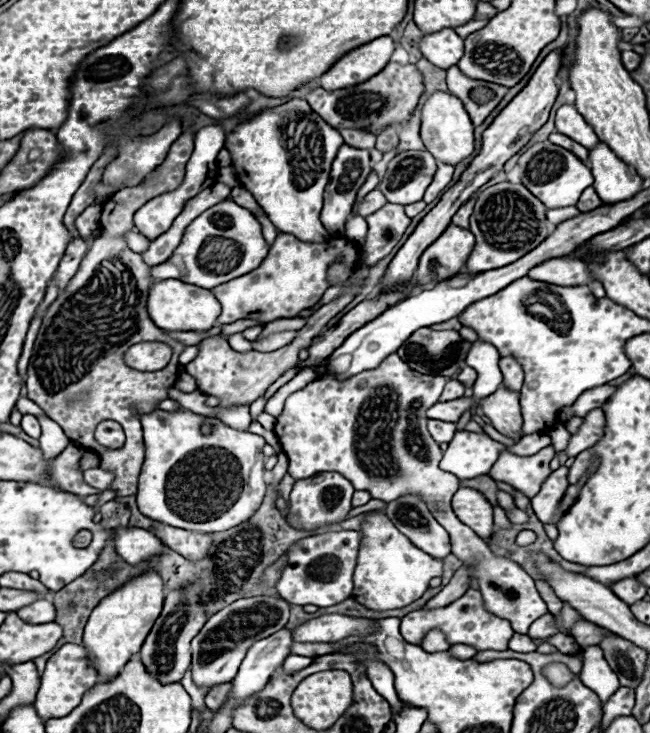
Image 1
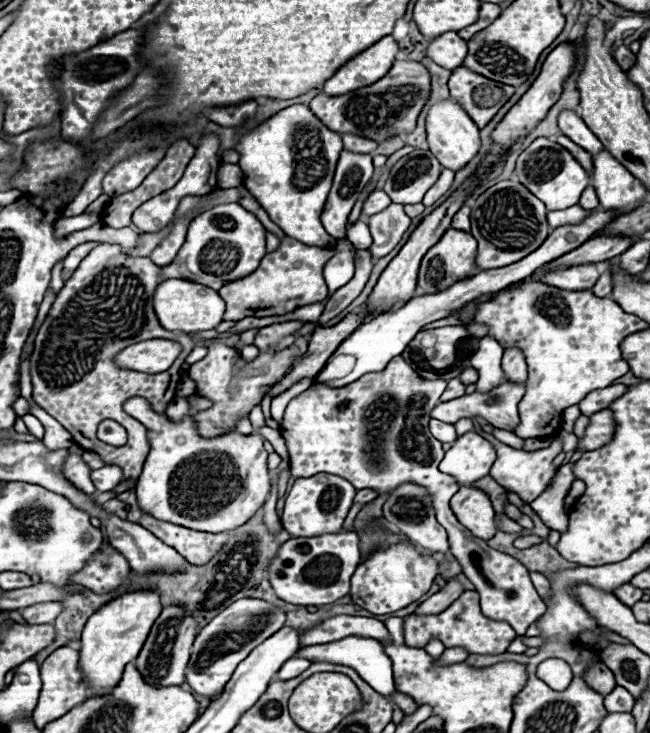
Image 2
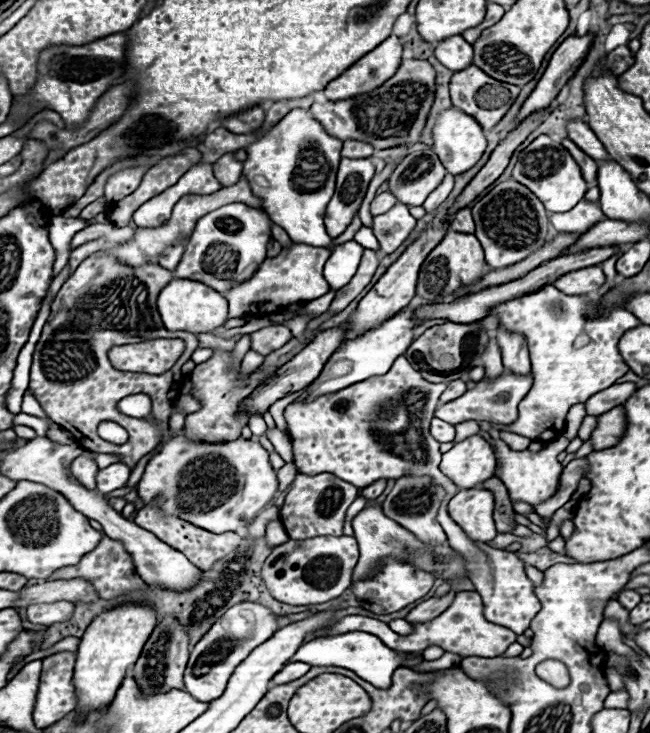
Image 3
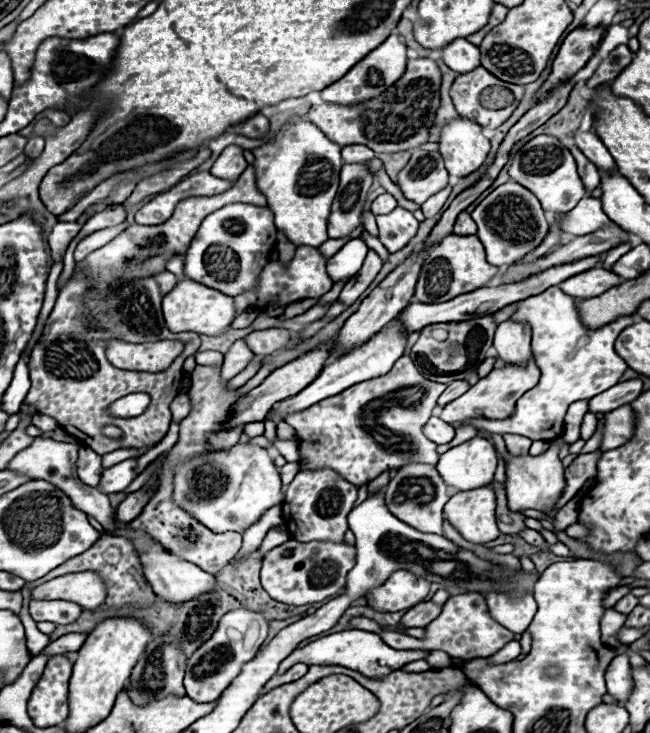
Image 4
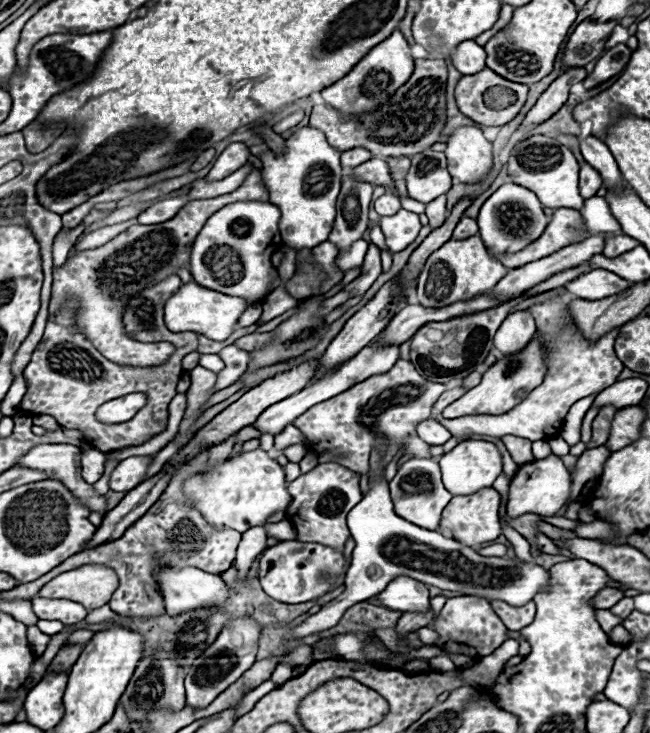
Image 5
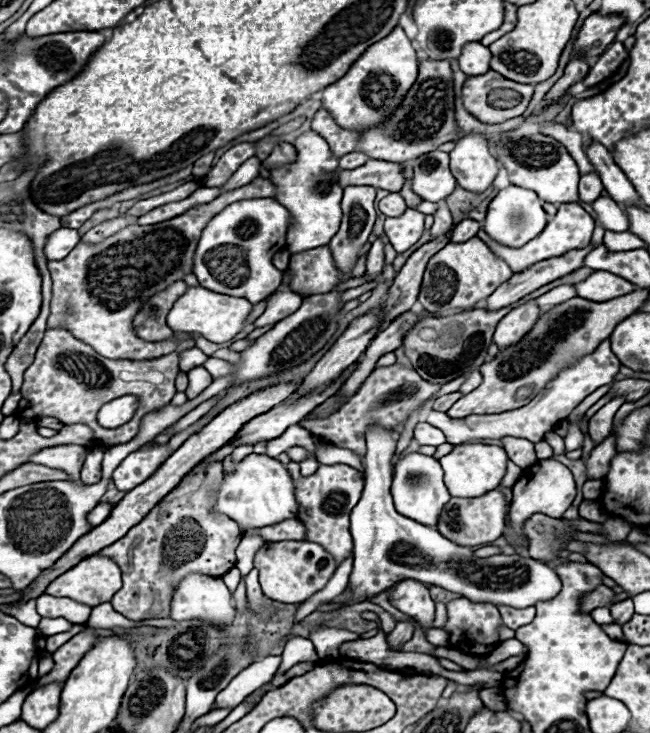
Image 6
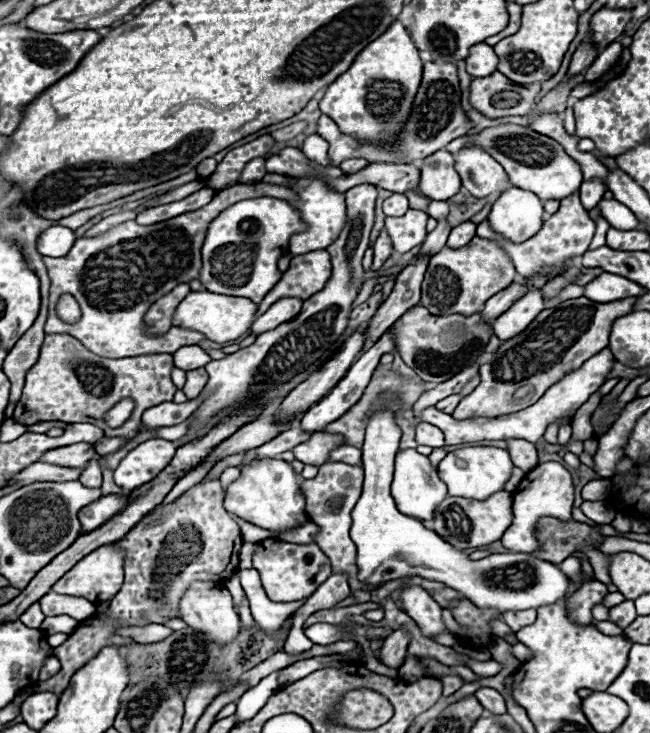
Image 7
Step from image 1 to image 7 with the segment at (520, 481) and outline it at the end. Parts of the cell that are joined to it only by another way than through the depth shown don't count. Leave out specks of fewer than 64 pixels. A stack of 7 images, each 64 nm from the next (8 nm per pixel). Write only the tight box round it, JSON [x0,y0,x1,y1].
[502,462,574,552]

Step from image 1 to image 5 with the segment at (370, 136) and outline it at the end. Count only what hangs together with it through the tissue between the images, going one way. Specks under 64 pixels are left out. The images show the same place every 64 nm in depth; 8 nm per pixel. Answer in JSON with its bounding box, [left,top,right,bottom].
[342,148,372,168]

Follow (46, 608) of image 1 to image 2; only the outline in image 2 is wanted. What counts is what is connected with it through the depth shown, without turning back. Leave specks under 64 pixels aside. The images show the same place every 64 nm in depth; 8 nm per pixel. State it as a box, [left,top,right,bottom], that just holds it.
[22,602,62,624]

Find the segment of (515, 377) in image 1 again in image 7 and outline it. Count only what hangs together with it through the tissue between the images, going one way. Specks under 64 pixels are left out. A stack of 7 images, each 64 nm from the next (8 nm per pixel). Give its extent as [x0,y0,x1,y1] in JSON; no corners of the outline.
[494,290,544,342]

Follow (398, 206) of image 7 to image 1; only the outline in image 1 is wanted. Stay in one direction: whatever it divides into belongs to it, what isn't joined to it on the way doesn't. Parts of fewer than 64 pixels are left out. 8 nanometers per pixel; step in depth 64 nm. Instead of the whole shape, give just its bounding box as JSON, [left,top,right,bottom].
[358,190,386,216]

